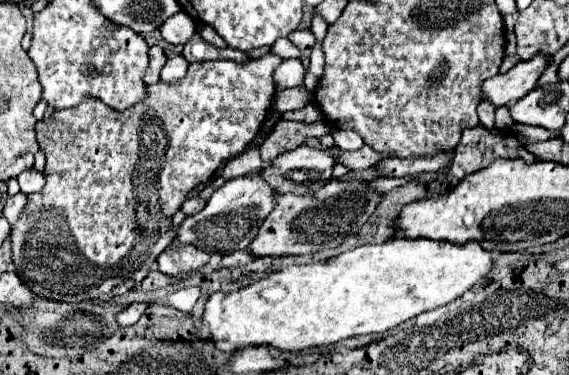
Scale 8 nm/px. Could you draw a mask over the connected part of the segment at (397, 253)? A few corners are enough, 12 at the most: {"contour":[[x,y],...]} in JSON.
{"contour":[[393,238],[289,266],[203,320],[221,350],[387,332],[493,270],[475,240]]}

